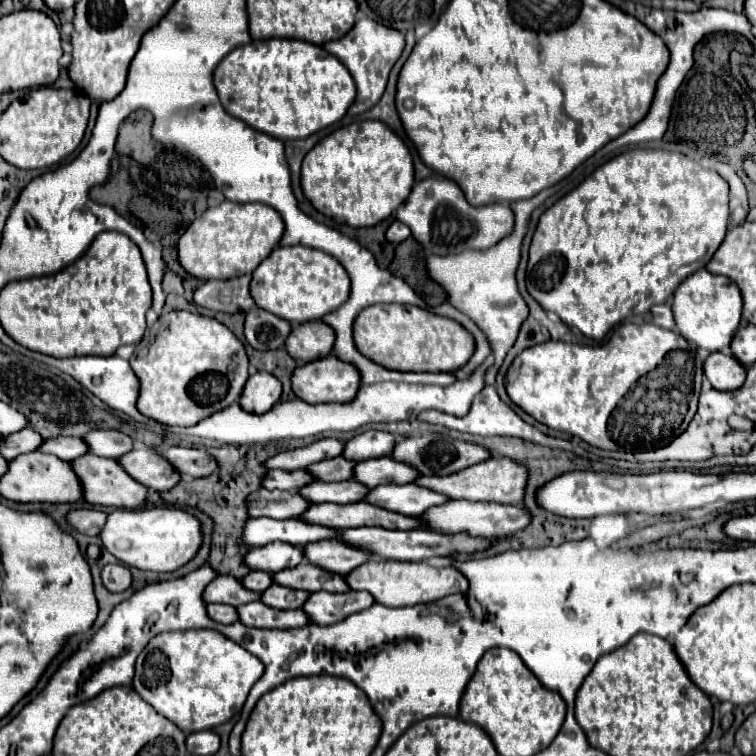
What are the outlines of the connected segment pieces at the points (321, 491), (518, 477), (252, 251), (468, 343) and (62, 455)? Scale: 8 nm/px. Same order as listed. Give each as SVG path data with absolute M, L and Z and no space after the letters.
M351 479L343 483L323 483L315 481L315 485L307 485L307 489L299 489L305 497L311 497L313 503L355 503L363 501L371 489L363 483Z
M493 457L489 461L483 461L479 465L473 465L473 467L467 467L459 473L453 473L453 475L445 475L445 477L419 477L419 483L421 487L427 487L431 491L437 491L437 493L443 493L447 495L449 499L467 499L467 501L495 501L495 503L505 503L505 505L519 505L523 499L525 499L525 487L527 487L527 479L529 479L529 469L509 457Z
M223 201L197 217L179 239L179 261L187 273L197 279L231 279L253 273L257 265L271 255L285 231L281 215L265 203Z
M373 305L363 309L353 327L357 349L371 361L397 371L457 371L475 353L473 335L449 317L411 305Z
M55 437L45 439L41 451L57 455L63 461L75 461L77 457L89 453L89 445L85 443L83 437Z

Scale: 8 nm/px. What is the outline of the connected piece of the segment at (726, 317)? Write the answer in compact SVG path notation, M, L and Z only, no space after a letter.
M701 269L699 273L687 277L687 281L683 281L675 291L673 299L673 313L679 333L705 351L727 351L731 347L741 321L741 309L743 299L739 287L727 277L713 275L707 269Z

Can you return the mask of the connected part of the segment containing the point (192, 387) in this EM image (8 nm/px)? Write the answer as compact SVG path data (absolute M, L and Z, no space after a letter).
M191 311L163 313L159 321L145 333L143 341L135 347L131 365L135 365L133 369L141 381L137 409L161 423L199 423L199 419L205 419L207 415L237 401L249 377L249 357L245 345L223 323Z

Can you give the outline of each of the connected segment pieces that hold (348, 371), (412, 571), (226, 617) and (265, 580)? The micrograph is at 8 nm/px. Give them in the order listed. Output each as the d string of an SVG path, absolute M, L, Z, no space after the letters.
M335 355L303 363L293 373L293 393L307 403L347 403L359 387L359 369Z
M369 561L359 569L353 569L347 575L347 583L355 591L369 591L377 603L387 607L407 607L417 603L437 601L451 593L465 593L469 589L467 577L455 567L433 567L425 561L407 563L407 561Z
M207 605L207 613L217 623L233 623L237 621L237 609L229 605Z
M251 571L243 579L243 585L253 591L265 591L271 583L273 583L273 573L265 573L265 571Z

